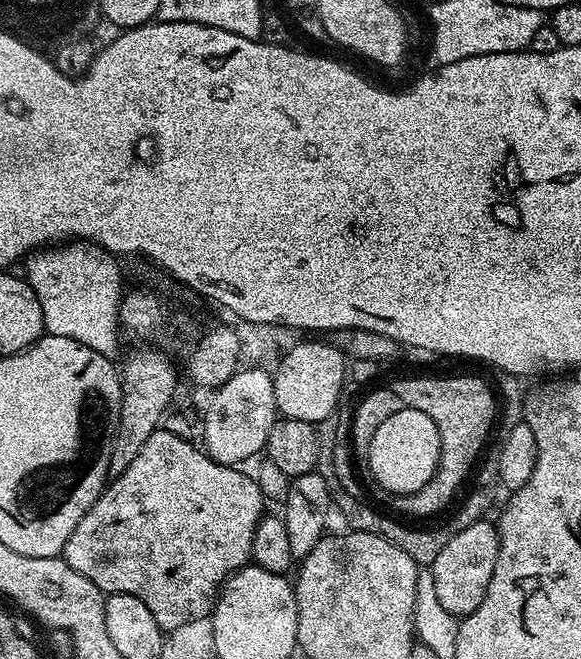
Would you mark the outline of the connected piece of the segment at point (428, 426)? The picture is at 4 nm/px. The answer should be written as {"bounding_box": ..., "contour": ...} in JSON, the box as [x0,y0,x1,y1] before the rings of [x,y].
{"bounding_box":[366,407,440,496],"contour":[[[400,407],[374,430],[366,459],[368,472],[376,479],[378,487],[385,488],[392,496],[412,496],[434,478],[434,470],[440,465],[438,427],[429,415]]]}

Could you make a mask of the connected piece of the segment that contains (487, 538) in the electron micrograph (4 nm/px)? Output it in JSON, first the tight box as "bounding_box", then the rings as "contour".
{"bounding_box":[430,518,500,618],"contour":[[[488,518],[474,520],[453,531],[450,542],[442,546],[442,554],[438,554],[438,558],[434,558],[430,566],[438,602],[442,602],[442,606],[457,618],[474,614],[474,610],[482,606],[482,598],[486,598],[490,578],[494,578],[494,562],[498,562],[500,534],[497,525],[490,521]]]}

